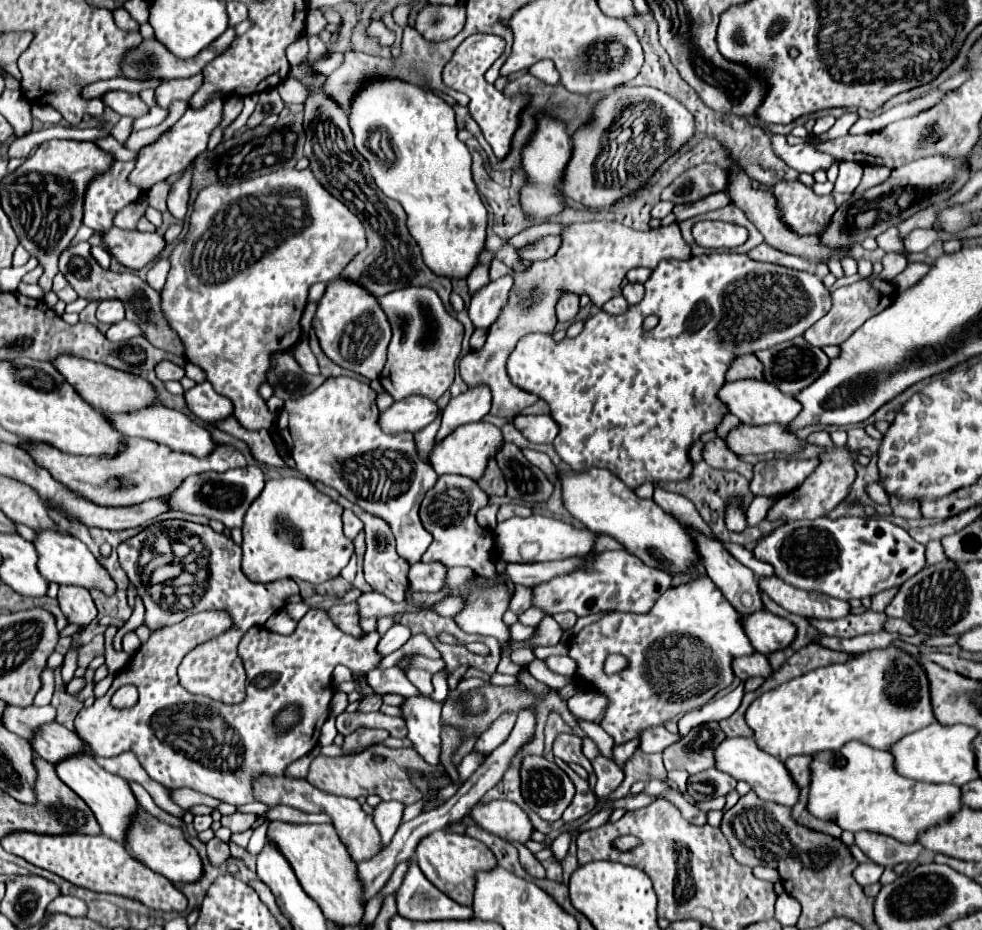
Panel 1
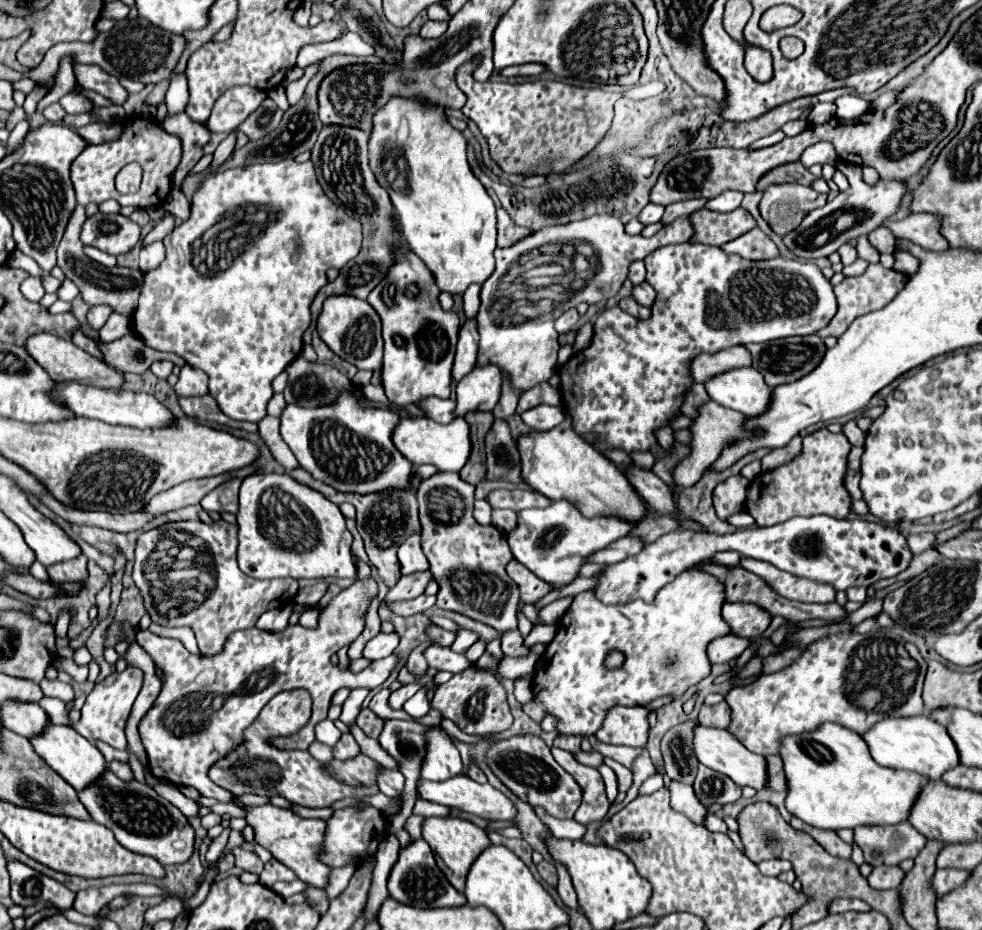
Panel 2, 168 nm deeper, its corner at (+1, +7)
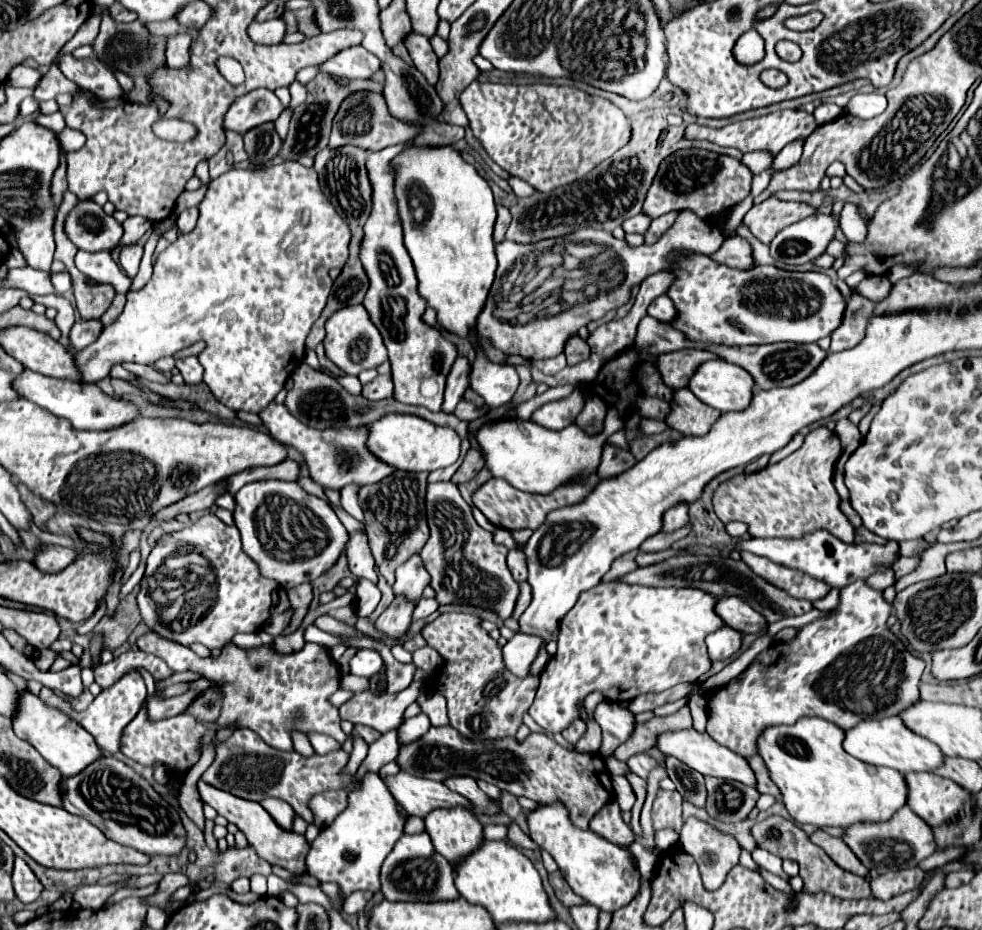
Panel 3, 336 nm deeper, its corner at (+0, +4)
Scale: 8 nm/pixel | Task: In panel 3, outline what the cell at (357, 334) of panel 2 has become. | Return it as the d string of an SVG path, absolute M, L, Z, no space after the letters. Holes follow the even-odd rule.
M352 305L352 307L344 307L340 311L336 311L336 315L332 315L326 323L326 339L324 339L324 349L326 349L326 357L344 373L348 375L358 375L360 371L366 369L376 369L378 365L382 365L388 355L386 355L386 347L382 343L382 335L380 331L374 327L374 323L370 321L368 311L364 309L364 305Z

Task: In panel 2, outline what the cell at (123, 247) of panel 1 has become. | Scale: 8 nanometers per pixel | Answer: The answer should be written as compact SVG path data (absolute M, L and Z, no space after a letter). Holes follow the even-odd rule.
M101 214L87 218L81 240L107 254L127 254L141 240L141 228L123 214Z

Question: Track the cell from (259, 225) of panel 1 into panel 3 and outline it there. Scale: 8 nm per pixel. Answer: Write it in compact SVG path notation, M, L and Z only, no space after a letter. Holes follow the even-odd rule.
M286 161L280 165L272 165L264 171L254 171L254 169L230 169L228 173L220 175L218 179L212 179L206 191L204 201L200 203L200 219L198 225L192 233L188 235L180 235L178 241L170 243L162 253L158 253L156 263L154 263L154 273L152 279L146 283L144 289L128 293L128 301L126 307L122 311L122 315L110 323L104 325L98 339L84 347L82 351L74 353L76 359L76 367L80 371L80 383L100 383L104 377L110 375L110 369L114 365L122 365L122 363L140 363L140 365L154 365L160 357L166 355L174 355L178 349L184 349L196 341L204 341L206 349L198 355L200 365L204 367L204 383L210 387L210 391L214 393L214 397L224 403L226 407L238 411L250 411L250 413L258 413L260 407L266 407L266 403L274 401L274 397L278 395L278 391L284 387L284 383L288 381L288 377L292 375L292 371L304 361L304 341L306 335L310 331L310 327L314 325L314 321L320 317L330 287L332 287L332 279L328 275L328 271L332 267L344 267L346 259L348 259L348 243L350 243L350 231L346 221L336 213L334 205L324 197L324 193L320 191L318 185L318 175L314 169L308 169L304 165L300 165L298 161Z

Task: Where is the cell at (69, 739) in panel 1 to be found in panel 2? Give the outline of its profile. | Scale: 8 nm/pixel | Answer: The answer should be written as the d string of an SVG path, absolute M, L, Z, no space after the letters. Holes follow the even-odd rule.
M1 704L3 726L11 732L17 732L29 740L39 736L49 724L49 716L39 704Z

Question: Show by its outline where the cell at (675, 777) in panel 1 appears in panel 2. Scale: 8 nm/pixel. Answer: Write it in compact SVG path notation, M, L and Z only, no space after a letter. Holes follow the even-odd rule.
M671 780L669 784L669 792L671 792L671 806L679 812L683 812L689 820L693 820L695 824L703 824L703 816L707 814L705 806L697 800L693 786L691 784L681 784L679 780Z

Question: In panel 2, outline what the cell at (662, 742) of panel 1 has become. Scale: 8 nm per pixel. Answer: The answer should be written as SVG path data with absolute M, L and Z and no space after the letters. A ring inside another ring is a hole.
M643 706L611 708L597 738L607 744L627 744L629 740L649 738L649 710Z

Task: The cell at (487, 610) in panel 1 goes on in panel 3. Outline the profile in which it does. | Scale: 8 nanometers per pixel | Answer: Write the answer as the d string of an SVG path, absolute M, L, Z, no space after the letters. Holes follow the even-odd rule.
M452 481L430 483L426 493L426 515L430 539L420 551L420 557L432 577L430 587L436 591L436 601L440 605L460 603L488 607L502 619L508 619L518 597L518 583L506 567L508 549L504 545L496 545L492 541L492 533L484 531L474 521L472 509L462 499L458 485Z

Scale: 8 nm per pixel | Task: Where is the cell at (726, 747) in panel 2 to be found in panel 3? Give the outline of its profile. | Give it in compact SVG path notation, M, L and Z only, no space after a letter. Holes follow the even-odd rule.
M684 729L684 731L674 731L674 733L660 733L656 739L656 747L660 753L664 753L666 757L676 757L678 761L682 761L684 765L692 767L694 771L702 773L702 775L712 775L712 777L720 777L720 779L732 779L732 781L740 781L744 785L754 787L756 785L756 777L754 771L750 769L748 761L742 755L736 755L734 751L722 747L720 743L716 743L708 733L698 733L696 729Z

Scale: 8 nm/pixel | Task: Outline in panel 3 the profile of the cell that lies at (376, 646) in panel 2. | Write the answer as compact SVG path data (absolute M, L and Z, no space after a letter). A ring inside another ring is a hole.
M358 651L352 659L350 659L350 673L358 675L358 677L366 677L370 679L372 675L376 675L376 671L380 671L382 667L382 657L376 651Z

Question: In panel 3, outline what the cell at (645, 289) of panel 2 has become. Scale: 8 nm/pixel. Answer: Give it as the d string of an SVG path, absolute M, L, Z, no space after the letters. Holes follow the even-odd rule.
M660 295L658 299L652 301L652 305L648 307L648 315L654 319L660 319L662 323L672 323L676 319L676 307L674 303L668 299L668 295Z

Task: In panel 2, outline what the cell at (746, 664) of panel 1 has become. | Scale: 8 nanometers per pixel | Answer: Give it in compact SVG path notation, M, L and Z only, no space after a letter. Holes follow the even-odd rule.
M731 634L719 640L713 640L707 648L707 654L713 664L727 664L727 662L737 660L749 646L751 646L751 640Z

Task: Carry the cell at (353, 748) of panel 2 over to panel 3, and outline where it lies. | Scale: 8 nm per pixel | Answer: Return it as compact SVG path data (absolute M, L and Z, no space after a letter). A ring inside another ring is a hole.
M368 773L358 791L348 795L348 807L334 819L334 823L320 831L320 835L310 845L306 855L308 875L318 881L332 881L340 887L340 899L344 901L350 893L366 889L380 889L380 867L386 855L394 849L396 841L404 835L404 825L408 817L400 815L392 795L380 775Z

